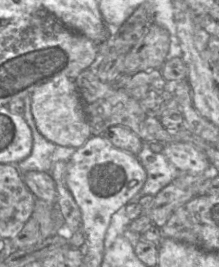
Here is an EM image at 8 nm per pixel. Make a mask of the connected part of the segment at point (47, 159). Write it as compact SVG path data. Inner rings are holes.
M32 94L26 95L24 101L24 118L31 129L33 144L32 150L28 157L17 163L17 167L22 175L28 171L41 171L49 172L51 174L52 166L54 164L51 159L56 144L47 140L37 129L35 124L31 106L32 106Z

